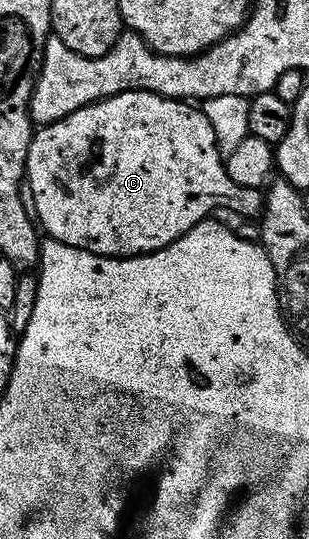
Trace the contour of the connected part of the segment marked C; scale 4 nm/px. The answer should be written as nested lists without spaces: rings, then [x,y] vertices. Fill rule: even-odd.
[[[124,91],[101,99],[97,103],[88,103],[85,107],[75,109],[75,113],[67,113],[67,117],[56,119],[54,123],[38,126],[33,133],[33,140],[25,162],[24,182],[29,183],[32,196],[35,197],[36,222],[46,236],[63,245],[71,245],[75,249],[90,251],[96,255],[146,255],[152,251],[171,245],[179,237],[197,226],[213,207],[213,203],[229,203],[231,210],[242,220],[256,220],[261,214],[263,195],[256,187],[241,187],[225,171],[225,160],[217,148],[215,129],[211,129],[211,121],[201,112],[200,106],[189,101],[169,99],[165,95],[156,95],[150,91]]]

